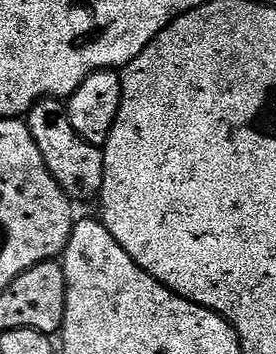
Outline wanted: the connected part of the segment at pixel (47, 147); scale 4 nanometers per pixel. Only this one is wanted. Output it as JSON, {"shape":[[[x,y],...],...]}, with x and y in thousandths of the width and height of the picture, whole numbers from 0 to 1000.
{"shape":[[[163,274],[98,311],[91,339],[98,367],[120,381],[120,404],[134,404],[134,427],[149,427],[149,449],[163,449],[163,472],[178,472],[192,506],[207,506],[221,540],[236,540],[261,571],[341,571],[373,537],[373,427],[264,370],[239,294],[196,274]]]}

